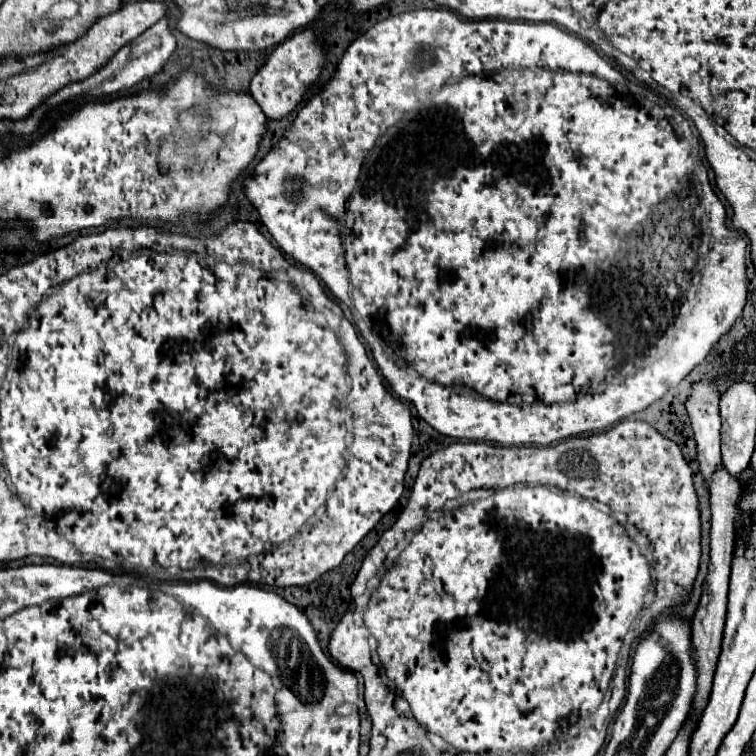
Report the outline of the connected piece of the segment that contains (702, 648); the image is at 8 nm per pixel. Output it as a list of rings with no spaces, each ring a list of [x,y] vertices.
[[[723,467],[719,475],[715,475],[715,487],[711,487],[711,559],[709,559],[709,573],[703,583],[703,593],[699,607],[693,615],[693,645],[695,645],[695,659],[699,667],[697,679],[697,693],[693,699],[695,713],[705,709],[705,703],[711,693],[713,685],[713,671],[719,659],[719,643],[723,637],[723,619],[727,613],[727,589],[729,589],[729,573],[731,573],[731,559],[735,547],[735,533],[733,533],[733,519],[735,519],[735,499],[739,499],[739,481],[731,479]]]

